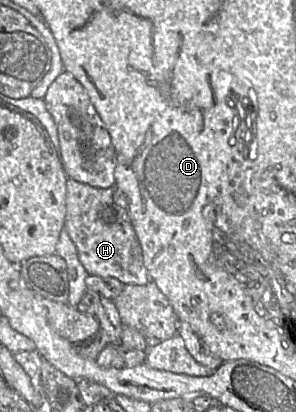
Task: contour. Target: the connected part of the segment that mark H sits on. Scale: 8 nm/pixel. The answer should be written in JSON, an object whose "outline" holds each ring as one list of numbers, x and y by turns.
{"outline":[[69,177,67,178,67,181,66,181,66,188,67,188,66,216,65,216,65,222,64,222,64,230,67,231,71,240,75,244,77,248,78,258,80,262,82,263,82,265,84,266,84,268,86,269,87,273,89,275,100,276,100,277,114,277,118,279,120,282,122,282,123,284,144,285,149,283,151,281,151,278,148,274,147,268,144,265,142,247,136,236,131,220,129,218,128,204,123,193,116,187,115,184,109,188,97,188,85,183,81,183]]}

